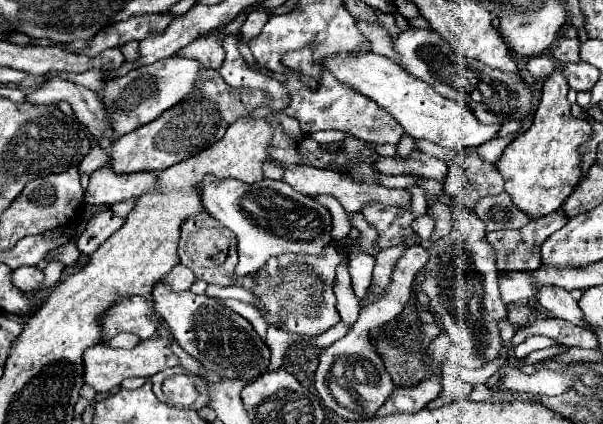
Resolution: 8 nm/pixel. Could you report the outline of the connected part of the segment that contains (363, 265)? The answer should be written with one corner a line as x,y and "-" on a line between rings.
352,249
349,255
348,270
352,277
352,285
354,285
354,293
362,299
366,294
366,289
369,288
372,279
372,271
374,268
374,257

